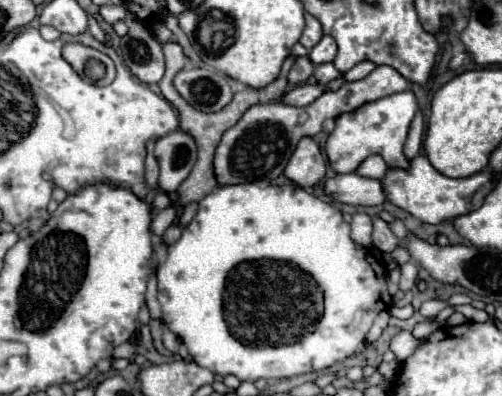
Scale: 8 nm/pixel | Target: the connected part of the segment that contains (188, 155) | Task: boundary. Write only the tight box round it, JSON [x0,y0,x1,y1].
[154,130,196,194]

